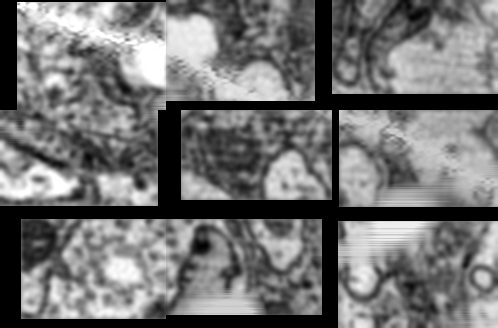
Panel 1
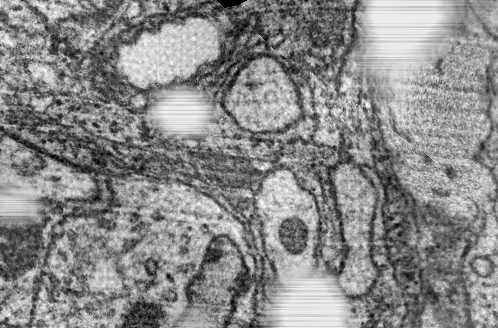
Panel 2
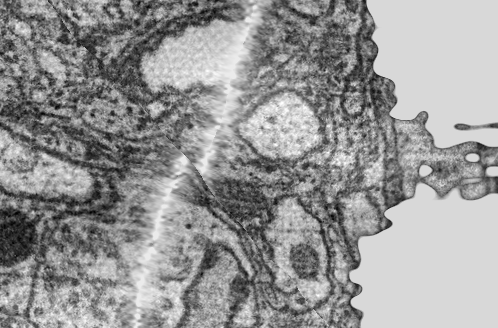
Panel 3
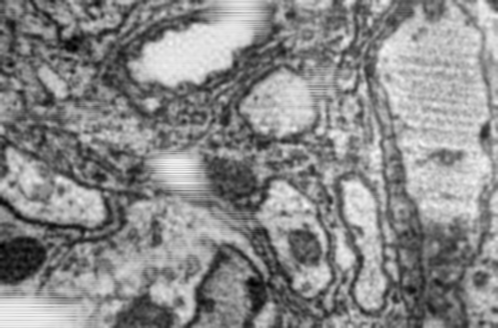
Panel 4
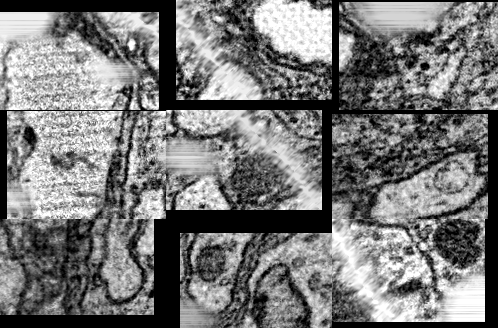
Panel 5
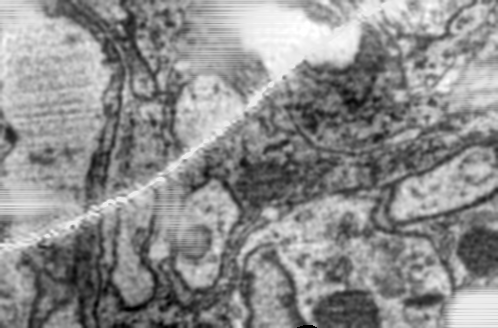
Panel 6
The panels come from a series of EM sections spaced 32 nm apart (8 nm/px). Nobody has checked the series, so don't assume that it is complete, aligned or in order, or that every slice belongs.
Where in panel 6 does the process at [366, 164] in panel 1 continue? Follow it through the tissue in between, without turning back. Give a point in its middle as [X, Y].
[135, 283]

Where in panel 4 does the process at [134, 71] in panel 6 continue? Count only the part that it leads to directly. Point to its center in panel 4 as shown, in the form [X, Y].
[347, 74]

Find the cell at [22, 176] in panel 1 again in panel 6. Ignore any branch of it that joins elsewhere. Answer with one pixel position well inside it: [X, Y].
[475, 172]

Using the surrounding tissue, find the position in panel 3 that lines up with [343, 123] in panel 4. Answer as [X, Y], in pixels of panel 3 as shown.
[351, 144]

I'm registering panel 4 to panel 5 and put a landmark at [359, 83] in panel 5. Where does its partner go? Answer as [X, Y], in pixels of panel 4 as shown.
[140, 89]

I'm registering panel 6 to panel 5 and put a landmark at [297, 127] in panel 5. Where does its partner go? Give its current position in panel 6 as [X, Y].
[318, 140]

